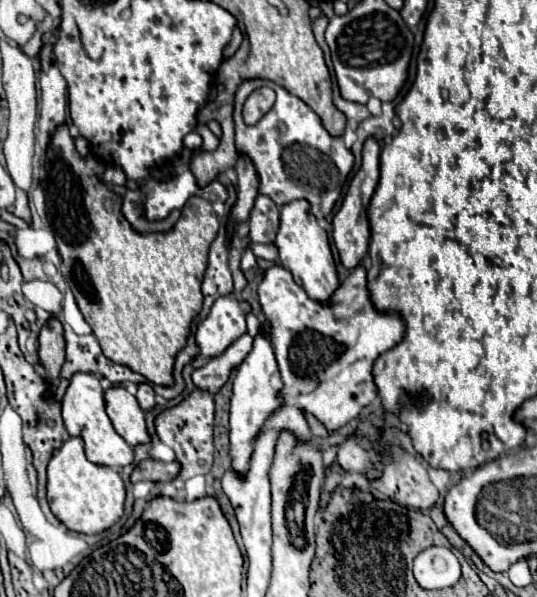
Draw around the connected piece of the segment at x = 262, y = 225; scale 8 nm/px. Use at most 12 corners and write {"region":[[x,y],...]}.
{"region":[[257,195],[249,215],[251,241],[273,243],[279,207]]}

